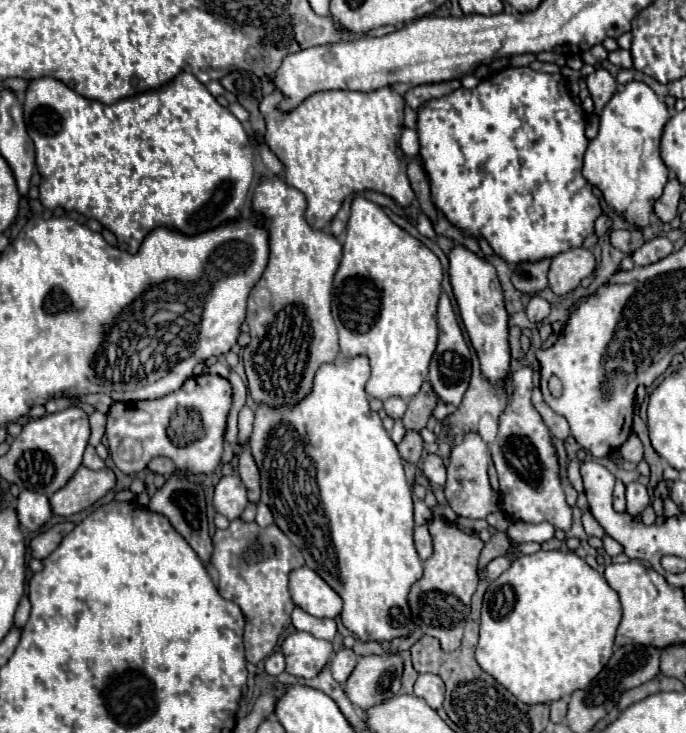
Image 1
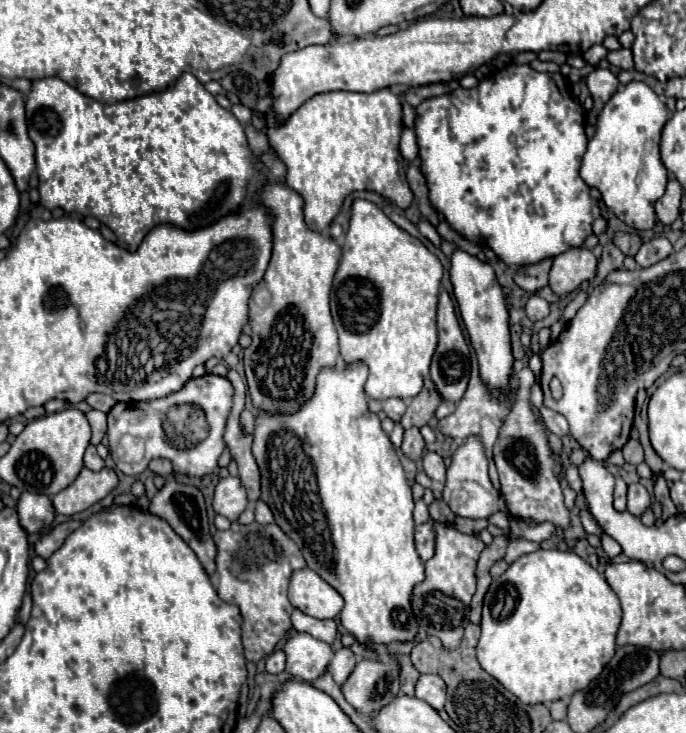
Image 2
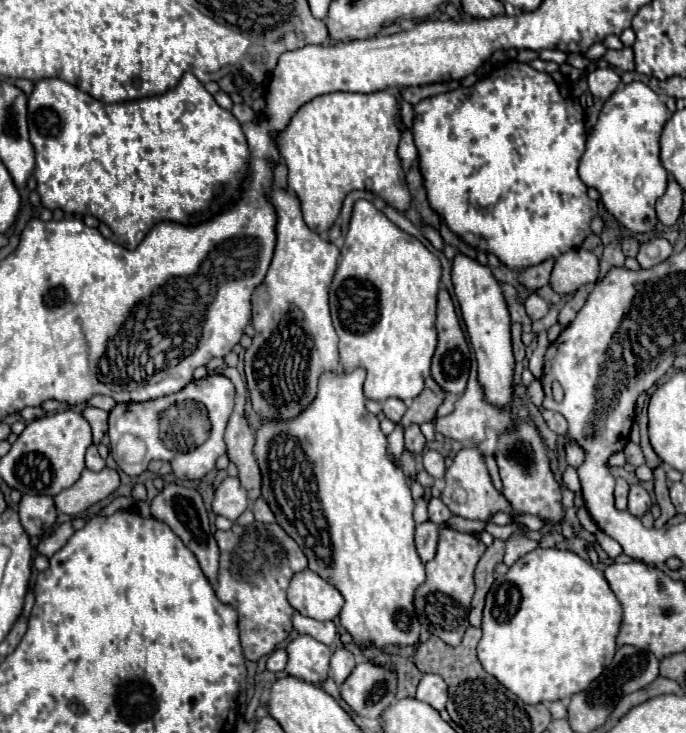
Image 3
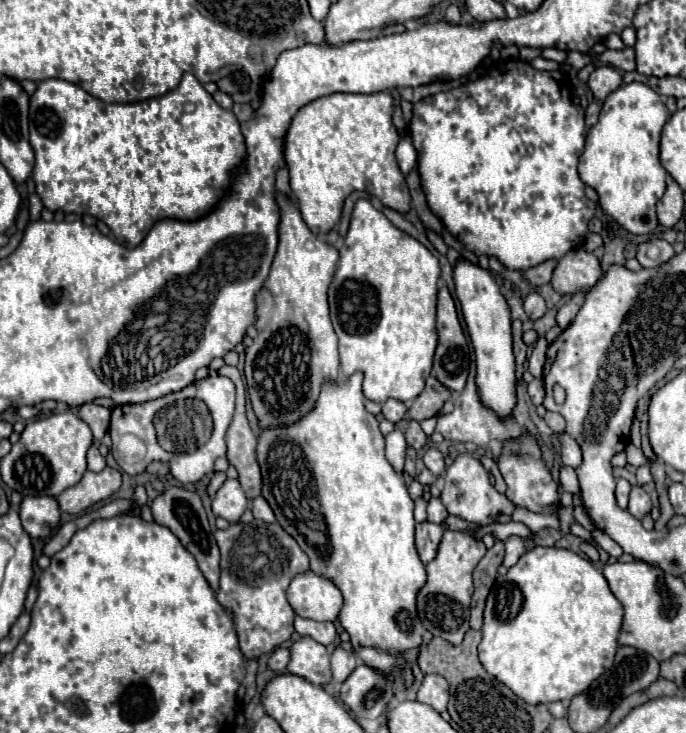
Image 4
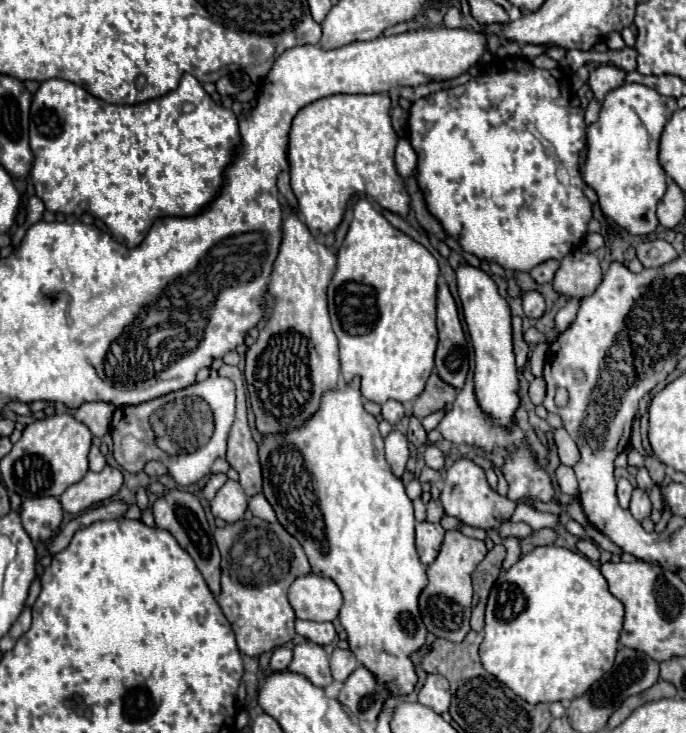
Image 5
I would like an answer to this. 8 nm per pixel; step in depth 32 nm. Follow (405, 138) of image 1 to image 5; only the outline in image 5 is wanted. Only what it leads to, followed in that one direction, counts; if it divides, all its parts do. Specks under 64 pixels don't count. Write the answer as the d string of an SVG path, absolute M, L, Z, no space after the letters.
M400 138L398 146L396 146L396 168L400 172L400 176L410 176L416 170L416 152L410 146L408 138Z

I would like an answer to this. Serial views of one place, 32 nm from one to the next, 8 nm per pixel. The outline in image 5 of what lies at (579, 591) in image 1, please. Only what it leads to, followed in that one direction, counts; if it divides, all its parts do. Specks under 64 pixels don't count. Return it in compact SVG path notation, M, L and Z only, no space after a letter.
M540 546L498 576L486 604L480 660L484 668L528 704L582 696L614 664L624 622L624 604L608 590L602 572L582 554L558 546Z

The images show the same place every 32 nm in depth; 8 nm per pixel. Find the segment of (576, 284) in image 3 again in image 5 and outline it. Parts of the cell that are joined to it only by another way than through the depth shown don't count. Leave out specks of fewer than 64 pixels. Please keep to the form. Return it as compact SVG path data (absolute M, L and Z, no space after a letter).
M574 250L560 260L560 268L552 280L558 294L568 298L590 296L602 280L602 268L594 254Z

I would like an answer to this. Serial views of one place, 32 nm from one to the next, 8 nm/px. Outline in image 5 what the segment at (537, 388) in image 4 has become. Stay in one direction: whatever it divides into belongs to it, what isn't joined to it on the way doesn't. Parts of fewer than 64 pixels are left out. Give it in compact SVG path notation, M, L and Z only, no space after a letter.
M534 378L532 382L530 382L530 390L528 390L528 394L530 394L530 400L536 406L543 403L544 396L546 396L546 384L544 384L544 380L542 378Z

